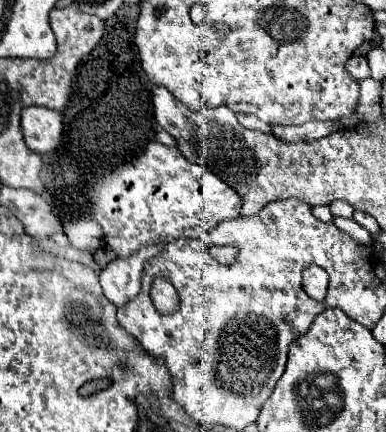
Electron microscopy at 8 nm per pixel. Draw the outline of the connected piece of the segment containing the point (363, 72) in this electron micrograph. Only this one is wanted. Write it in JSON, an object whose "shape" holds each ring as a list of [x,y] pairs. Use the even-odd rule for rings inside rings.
{"shape":[[[353,55],[349,61],[347,61],[347,71],[351,73],[353,79],[365,79],[369,77],[369,65],[367,65],[367,59],[363,55]]]}

